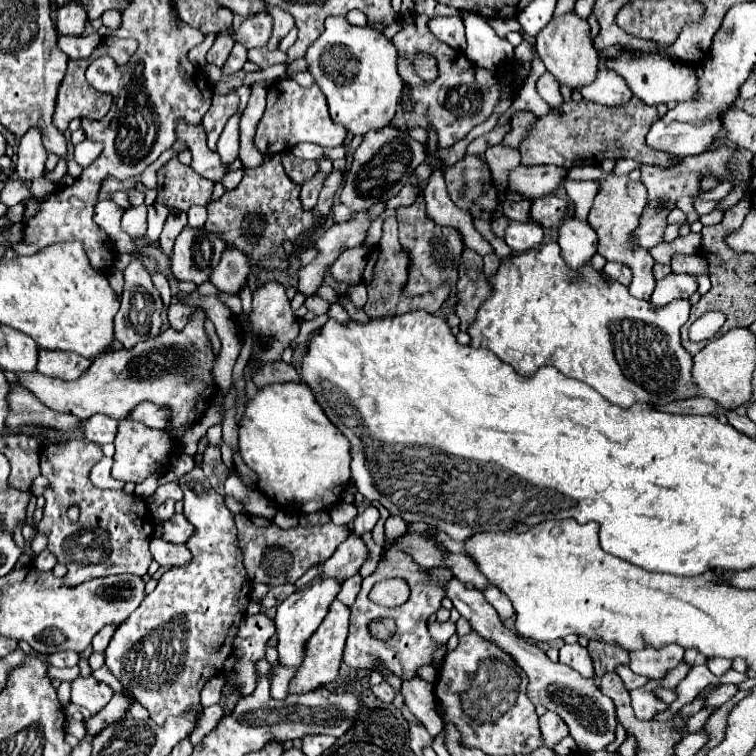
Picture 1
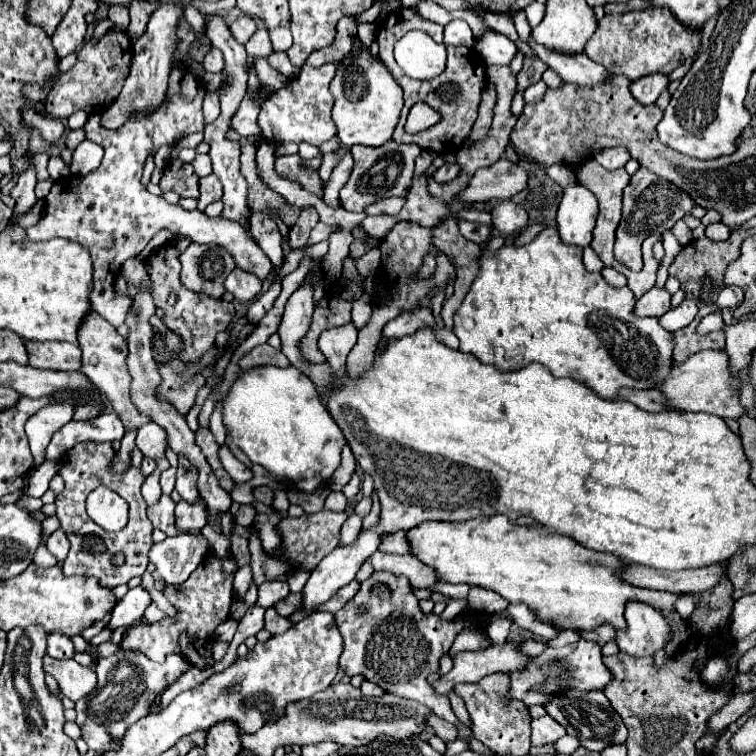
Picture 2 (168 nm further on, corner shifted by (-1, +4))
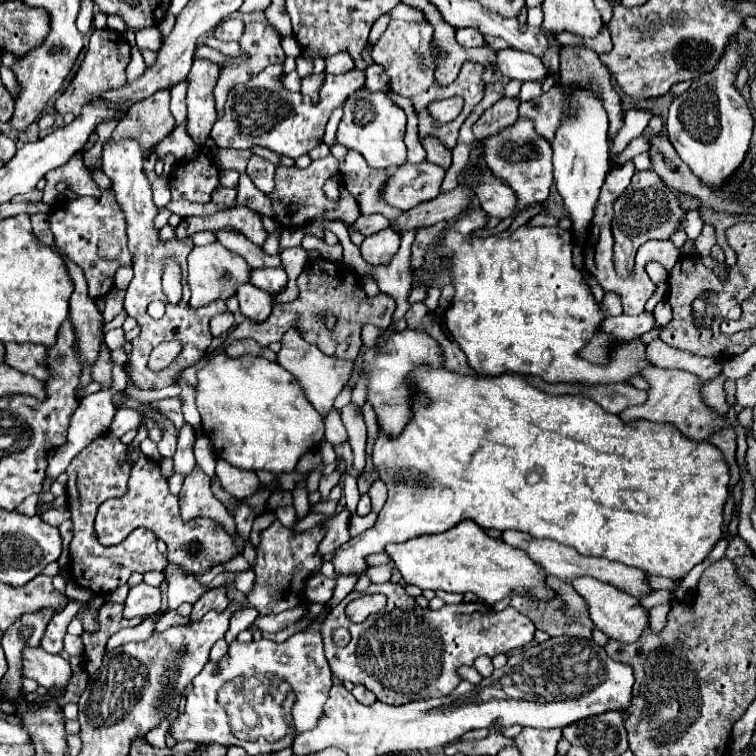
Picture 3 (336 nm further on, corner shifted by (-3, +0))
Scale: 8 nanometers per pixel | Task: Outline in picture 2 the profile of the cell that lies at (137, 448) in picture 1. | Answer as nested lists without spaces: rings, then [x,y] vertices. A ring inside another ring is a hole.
[[[91,311],[85,317],[85,321],[83,321],[81,329],[79,329],[79,343],[81,343],[81,351],[83,351],[83,367],[81,367],[81,371],[107,397],[111,409],[123,421],[125,431],[127,433],[137,431],[141,425],[147,423],[147,419],[131,403],[131,393],[129,393],[131,375],[127,371],[127,365],[125,365],[125,359],[127,359],[127,343],[125,343],[125,339],[117,333],[117,329],[111,323],[107,323],[101,315]]]

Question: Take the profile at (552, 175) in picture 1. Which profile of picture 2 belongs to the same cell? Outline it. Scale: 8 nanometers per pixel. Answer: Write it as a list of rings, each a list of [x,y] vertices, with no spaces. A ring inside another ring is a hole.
[[[499,159],[491,167],[479,169],[471,179],[469,187],[459,195],[461,201],[503,201],[511,199],[527,187],[527,173],[509,159]]]

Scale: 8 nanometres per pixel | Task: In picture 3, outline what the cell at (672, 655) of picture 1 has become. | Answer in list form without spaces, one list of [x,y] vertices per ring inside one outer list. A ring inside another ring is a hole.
[[[577,577],[571,581],[571,585],[587,601],[591,621],[595,623],[595,627],[601,629],[607,637],[613,637],[621,643],[635,643],[639,639],[641,631],[647,625],[647,611],[639,605],[639,601],[633,595],[593,577]]]

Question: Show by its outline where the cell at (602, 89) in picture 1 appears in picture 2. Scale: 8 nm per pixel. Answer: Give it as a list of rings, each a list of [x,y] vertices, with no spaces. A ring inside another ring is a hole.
[[[529,39],[529,45],[535,49],[537,57],[547,63],[565,83],[575,83],[579,87],[597,87],[599,83],[605,83],[613,75],[601,65],[595,63],[585,53],[581,55],[563,55],[551,49],[545,49],[543,45],[537,45],[533,39]]]

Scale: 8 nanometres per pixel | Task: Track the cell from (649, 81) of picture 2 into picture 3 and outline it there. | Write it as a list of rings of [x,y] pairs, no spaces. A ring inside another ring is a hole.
[[[631,109],[625,115],[625,123],[619,129],[619,135],[615,135],[613,149],[611,149],[611,155],[609,155],[609,161],[611,161],[613,167],[617,165],[617,157],[623,153],[623,149],[629,145],[629,141],[639,137],[641,133],[645,133],[649,119],[651,119],[651,113],[649,111],[639,111],[639,109]]]

